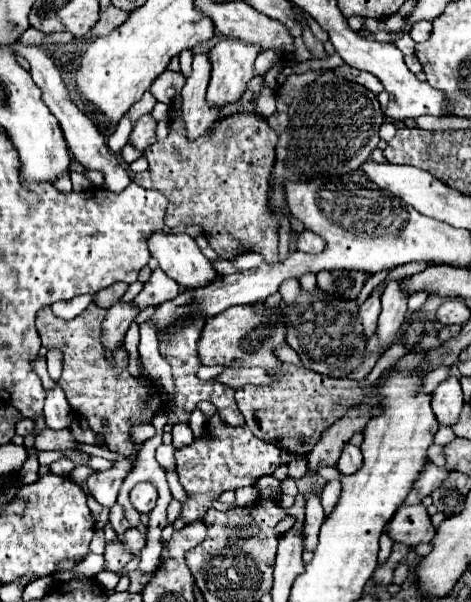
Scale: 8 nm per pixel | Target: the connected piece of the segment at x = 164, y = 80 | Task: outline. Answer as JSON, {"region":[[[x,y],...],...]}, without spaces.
{"region":[[[166,70],[158,76],[158,80],[154,80],[154,84],[150,86],[150,92],[154,94],[154,98],[158,102],[164,102],[164,104],[172,104],[174,96],[182,90],[186,78],[180,74],[180,72],[172,72],[172,70]]]}

